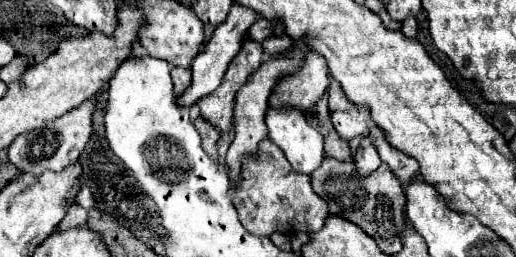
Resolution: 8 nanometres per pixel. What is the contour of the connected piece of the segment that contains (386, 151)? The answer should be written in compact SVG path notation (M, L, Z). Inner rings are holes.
M371 124L369 136L371 136L371 140L375 140L375 148L377 148L381 160L399 176L401 186L405 186L407 180L419 170L417 160L409 158L405 152L399 152L397 148L391 148L391 144L387 144L387 138L383 136L383 130L377 124Z

